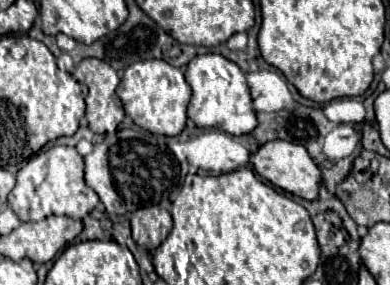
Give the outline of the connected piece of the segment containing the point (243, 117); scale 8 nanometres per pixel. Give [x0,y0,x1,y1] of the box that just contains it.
[185,53,257,135]

